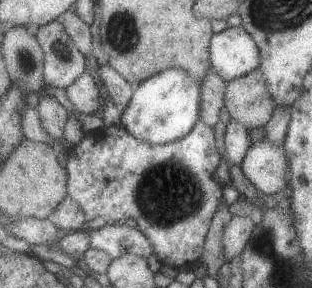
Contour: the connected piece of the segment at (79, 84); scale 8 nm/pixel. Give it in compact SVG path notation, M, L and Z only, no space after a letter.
M85 71L64 90L68 102L78 113L92 115L102 108L102 100L94 80Z

